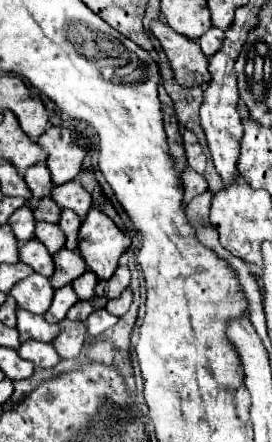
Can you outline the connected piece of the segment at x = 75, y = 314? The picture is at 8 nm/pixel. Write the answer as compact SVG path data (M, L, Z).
M90 298L90 300L78 300L70 310L68 310L68 318L70 320L86 320L94 310L104 308L108 302L108 298Z

